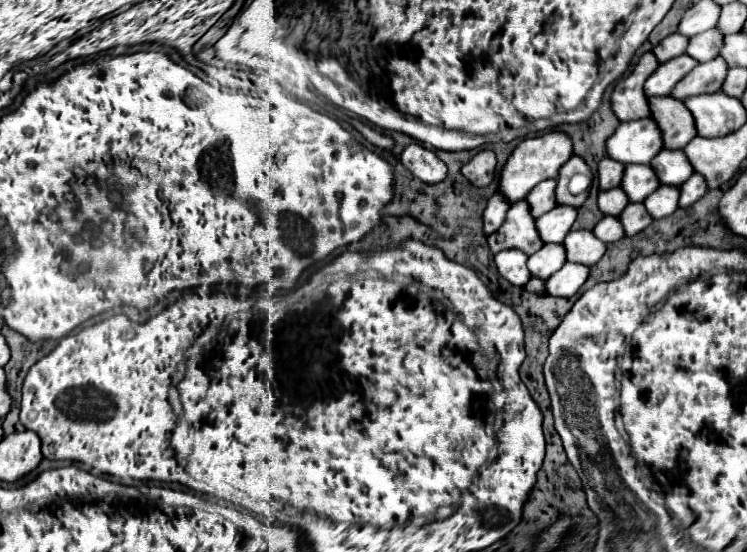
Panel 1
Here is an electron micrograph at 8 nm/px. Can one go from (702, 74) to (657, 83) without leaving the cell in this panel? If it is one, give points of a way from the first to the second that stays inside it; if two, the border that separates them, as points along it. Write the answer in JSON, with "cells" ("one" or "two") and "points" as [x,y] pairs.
{"cells":"two","points":[[671,95],[676,84],[701,63]]}

